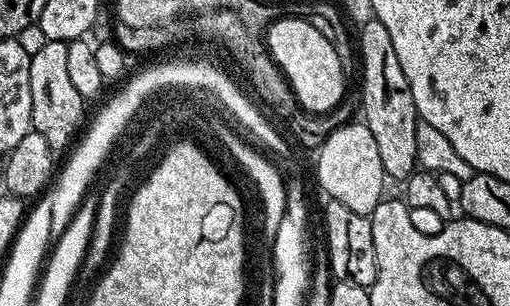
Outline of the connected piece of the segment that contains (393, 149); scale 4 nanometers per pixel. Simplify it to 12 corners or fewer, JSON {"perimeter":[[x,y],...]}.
{"perimeter":[[386,26],[360,28],[362,122],[385,177],[417,171],[410,82]]}

